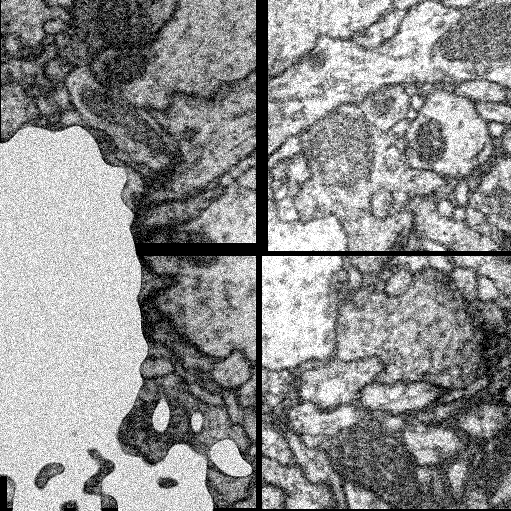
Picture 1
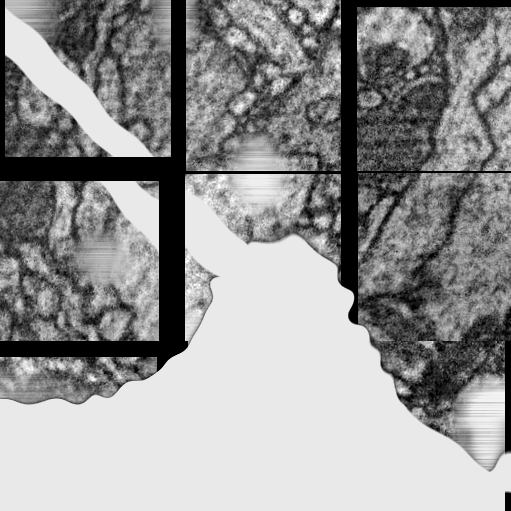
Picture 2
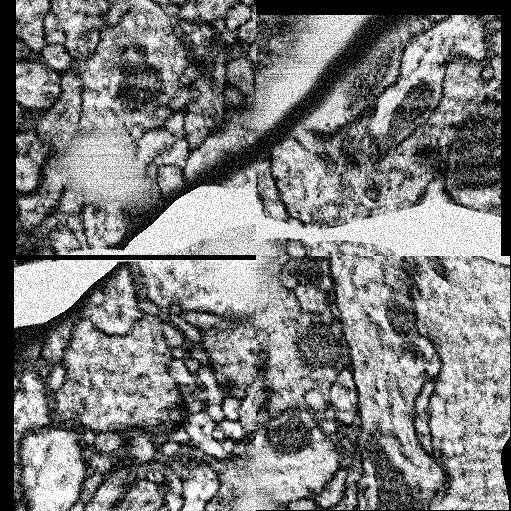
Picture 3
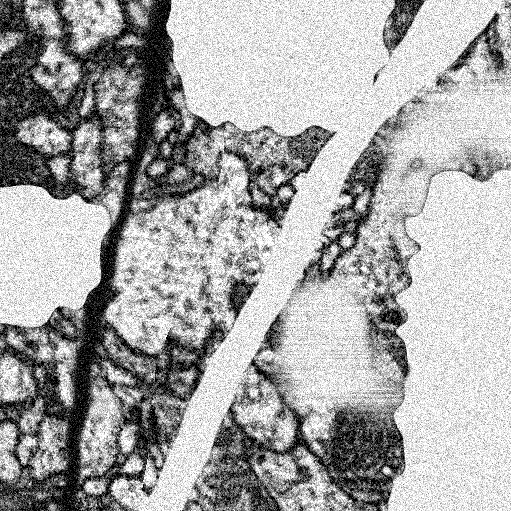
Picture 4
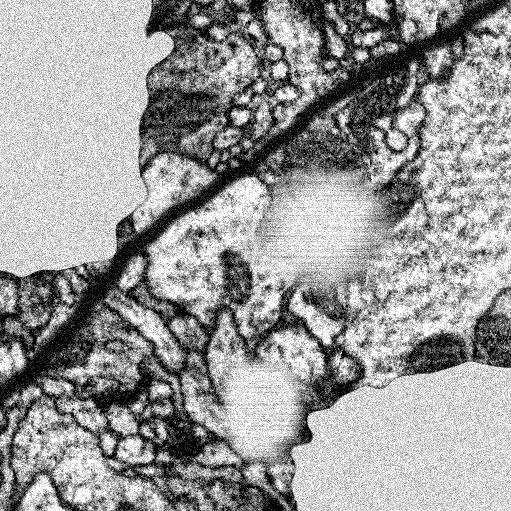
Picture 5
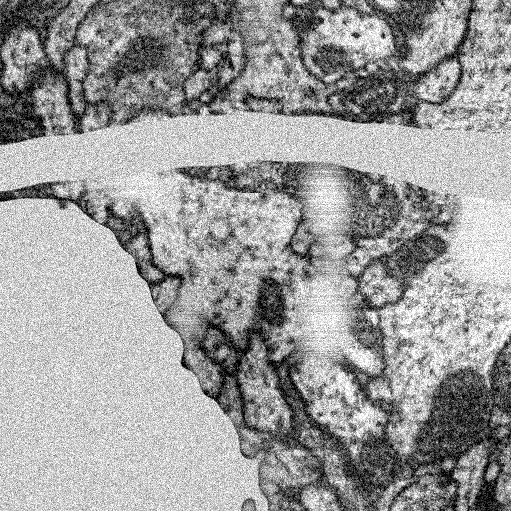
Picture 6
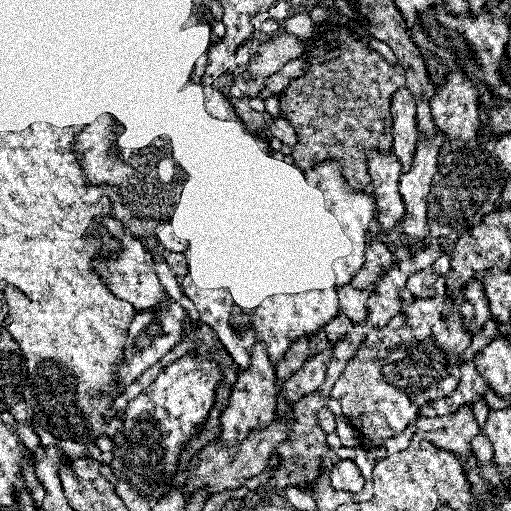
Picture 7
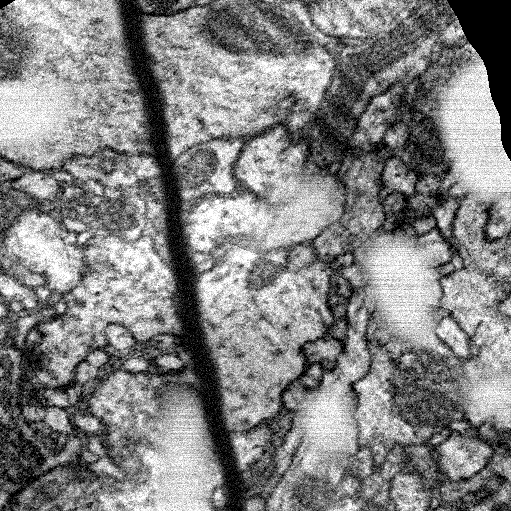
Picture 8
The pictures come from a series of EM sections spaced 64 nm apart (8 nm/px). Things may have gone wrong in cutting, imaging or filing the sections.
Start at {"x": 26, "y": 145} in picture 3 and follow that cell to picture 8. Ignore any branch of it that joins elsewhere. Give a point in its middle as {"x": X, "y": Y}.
{"x": 412, "y": 501}

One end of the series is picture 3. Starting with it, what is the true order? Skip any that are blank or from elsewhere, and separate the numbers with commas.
3, 4, 1, 2, 7, 6, 5, 8

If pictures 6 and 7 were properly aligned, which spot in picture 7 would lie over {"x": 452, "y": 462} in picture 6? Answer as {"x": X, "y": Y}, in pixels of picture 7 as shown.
{"x": 65, "y": 449}

